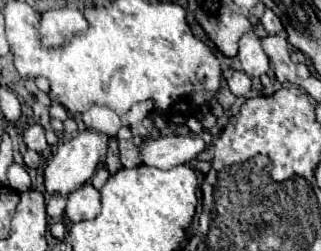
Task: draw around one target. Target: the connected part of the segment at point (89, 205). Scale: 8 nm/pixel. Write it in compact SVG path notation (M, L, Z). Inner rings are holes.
M92 183L82 185L76 193L68 195L68 203L64 211L72 223L96 217L100 213L100 191L94 189Z

